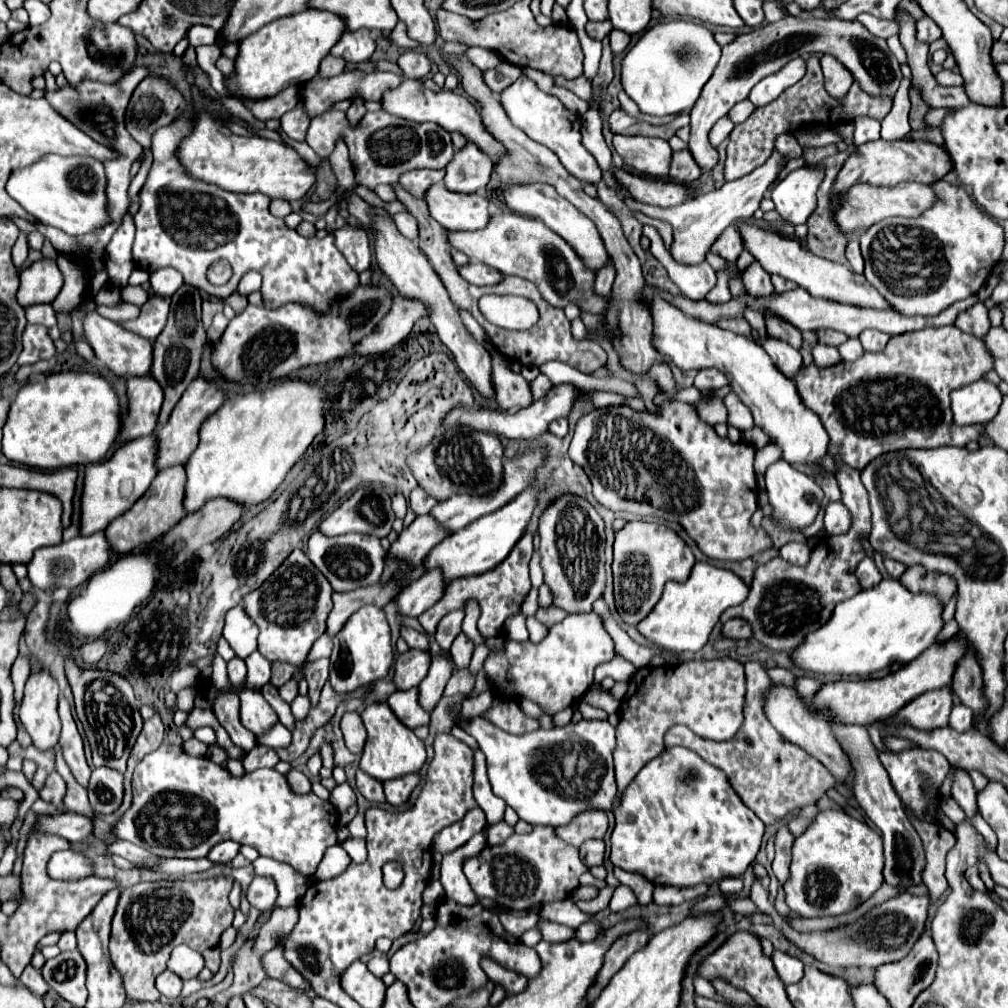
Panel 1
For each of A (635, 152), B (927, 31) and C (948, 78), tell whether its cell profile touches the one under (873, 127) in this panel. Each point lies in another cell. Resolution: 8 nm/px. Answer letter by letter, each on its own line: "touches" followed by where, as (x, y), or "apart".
A: apart
B: apart
C: apart

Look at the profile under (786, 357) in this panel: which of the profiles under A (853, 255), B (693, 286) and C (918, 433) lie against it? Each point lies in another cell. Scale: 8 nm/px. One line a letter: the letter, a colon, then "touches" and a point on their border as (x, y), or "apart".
A: apart
B: apart
C: touches (799, 372)

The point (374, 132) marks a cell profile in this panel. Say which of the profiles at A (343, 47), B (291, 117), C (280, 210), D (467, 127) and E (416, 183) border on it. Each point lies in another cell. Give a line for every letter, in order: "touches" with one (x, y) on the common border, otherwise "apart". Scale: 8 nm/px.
A: apart
B: touches (308, 129)
C: apart
D: touches (416, 121)
E: touches (418, 169)

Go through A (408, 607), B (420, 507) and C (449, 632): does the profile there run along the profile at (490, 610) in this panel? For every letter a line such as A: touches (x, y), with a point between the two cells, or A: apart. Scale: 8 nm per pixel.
A: touches (434, 603)
B: apart
C: touches (443, 616)

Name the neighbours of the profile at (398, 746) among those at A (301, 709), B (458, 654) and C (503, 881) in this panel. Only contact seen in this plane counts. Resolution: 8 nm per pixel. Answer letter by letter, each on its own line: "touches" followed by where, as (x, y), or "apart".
A: apart
B: apart
C: apart

